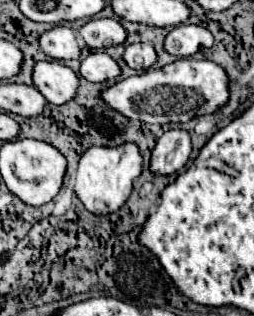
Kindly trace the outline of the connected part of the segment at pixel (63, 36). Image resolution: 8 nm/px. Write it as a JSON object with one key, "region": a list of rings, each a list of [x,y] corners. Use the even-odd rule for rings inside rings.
{"region":[[[56,27],[52,31],[46,31],[40,37],[40,47],[46,55],[50,55],[56,61],[78,59],[82,51],[76,33],[70,27]]]}

